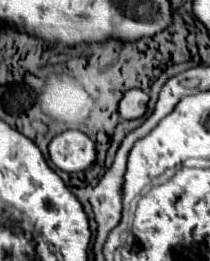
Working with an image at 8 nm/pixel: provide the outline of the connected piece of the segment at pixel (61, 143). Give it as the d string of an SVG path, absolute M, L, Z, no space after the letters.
M65 131L51 139L49 157L57 169L77 173L95 161L95 145L81 131Z

